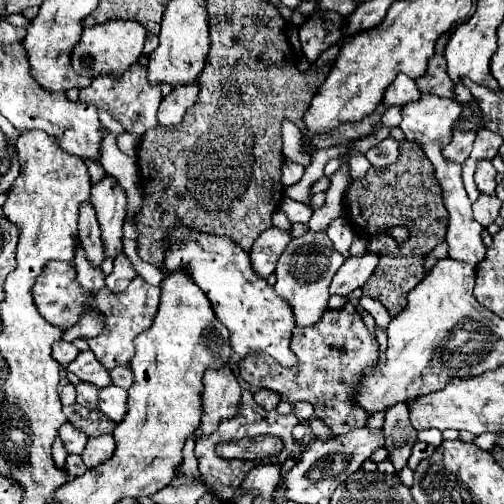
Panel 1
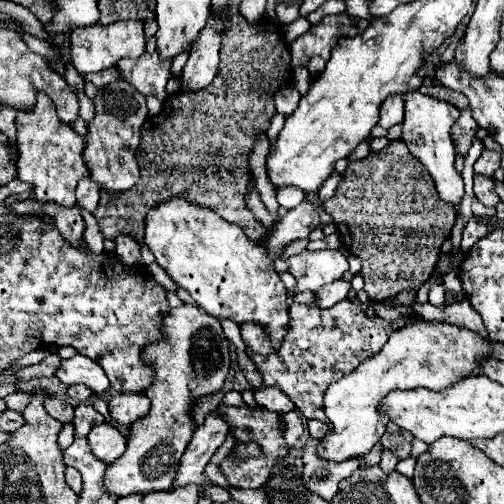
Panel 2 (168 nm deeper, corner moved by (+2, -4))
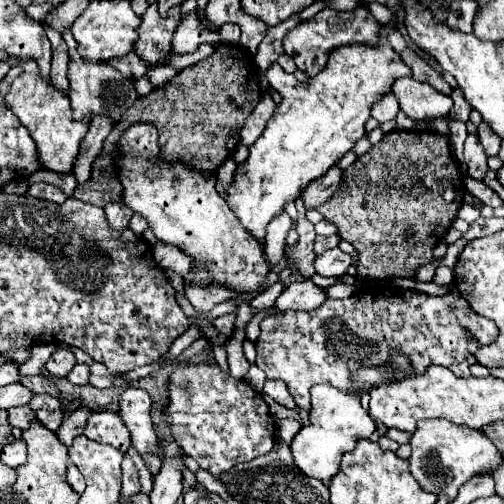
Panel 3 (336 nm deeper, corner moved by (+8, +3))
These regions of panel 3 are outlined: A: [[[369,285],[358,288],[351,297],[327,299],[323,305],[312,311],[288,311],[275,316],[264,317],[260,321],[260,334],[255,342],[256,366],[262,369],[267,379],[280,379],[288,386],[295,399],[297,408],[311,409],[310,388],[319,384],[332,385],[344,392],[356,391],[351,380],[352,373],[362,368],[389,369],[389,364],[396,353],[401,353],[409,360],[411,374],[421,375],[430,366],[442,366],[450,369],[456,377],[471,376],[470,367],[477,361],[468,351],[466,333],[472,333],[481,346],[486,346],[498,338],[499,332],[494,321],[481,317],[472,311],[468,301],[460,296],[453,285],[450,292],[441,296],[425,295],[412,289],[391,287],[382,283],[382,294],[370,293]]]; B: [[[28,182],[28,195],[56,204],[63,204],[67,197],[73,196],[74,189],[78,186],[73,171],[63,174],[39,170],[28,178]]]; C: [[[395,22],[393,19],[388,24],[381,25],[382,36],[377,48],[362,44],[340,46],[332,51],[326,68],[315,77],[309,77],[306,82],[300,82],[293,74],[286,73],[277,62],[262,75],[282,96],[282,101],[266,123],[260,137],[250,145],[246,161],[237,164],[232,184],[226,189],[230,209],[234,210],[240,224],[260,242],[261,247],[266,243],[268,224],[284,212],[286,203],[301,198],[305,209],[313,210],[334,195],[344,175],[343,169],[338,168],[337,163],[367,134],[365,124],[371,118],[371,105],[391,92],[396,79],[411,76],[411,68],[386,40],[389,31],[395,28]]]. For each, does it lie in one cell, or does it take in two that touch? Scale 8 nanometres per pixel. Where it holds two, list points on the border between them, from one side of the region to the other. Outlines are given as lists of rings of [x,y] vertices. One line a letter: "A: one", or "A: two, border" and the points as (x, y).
A: one
B: two, border (29, 183), (44, 181), (55, 184), (67, 196)
C: two, border (336, 166), (333, 165), (324, 174), (315, 178), (301, 192), (301, 197)

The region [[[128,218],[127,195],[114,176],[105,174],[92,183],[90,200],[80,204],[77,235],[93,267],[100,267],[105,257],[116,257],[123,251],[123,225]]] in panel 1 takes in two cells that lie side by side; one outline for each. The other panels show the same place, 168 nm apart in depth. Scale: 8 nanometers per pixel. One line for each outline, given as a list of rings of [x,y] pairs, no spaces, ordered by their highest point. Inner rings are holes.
[[[105,174],[92,183],[90,203],[96,209],[106,257],[123,251],[123,225],[128,220],[127,195],[114,176]]]
[[[83,201],[80,204],[77,235],[79,235],[80,243],[85,250],[89,263],[92,263],[93,267],[100,267],[106,254],[96,209],[89,201]]]

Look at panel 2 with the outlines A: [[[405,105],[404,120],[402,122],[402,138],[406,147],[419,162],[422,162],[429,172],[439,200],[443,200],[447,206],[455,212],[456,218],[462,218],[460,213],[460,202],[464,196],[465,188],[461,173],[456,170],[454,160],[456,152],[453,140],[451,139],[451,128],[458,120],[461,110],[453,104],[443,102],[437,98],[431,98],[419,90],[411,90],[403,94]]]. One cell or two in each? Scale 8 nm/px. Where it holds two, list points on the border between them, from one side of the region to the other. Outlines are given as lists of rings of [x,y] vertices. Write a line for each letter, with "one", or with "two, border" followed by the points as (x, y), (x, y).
A: one

